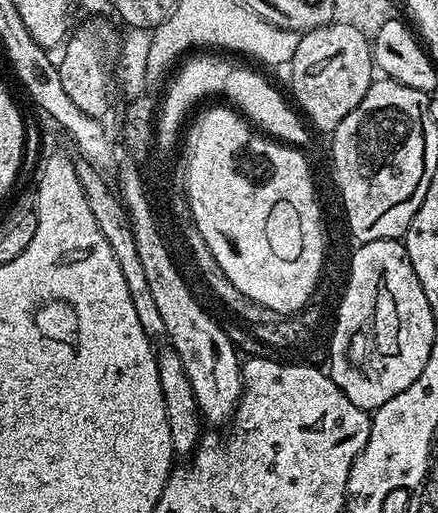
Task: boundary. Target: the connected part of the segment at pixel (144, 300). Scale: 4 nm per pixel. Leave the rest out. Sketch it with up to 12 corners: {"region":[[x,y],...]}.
{"region":[[82,161],[88,209],[112,248],[140,329],[165,336],[136,239],[99,168]]}

